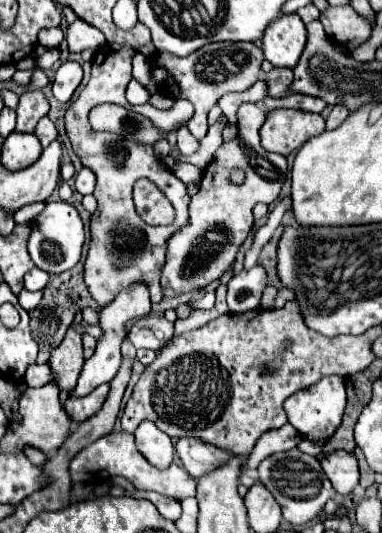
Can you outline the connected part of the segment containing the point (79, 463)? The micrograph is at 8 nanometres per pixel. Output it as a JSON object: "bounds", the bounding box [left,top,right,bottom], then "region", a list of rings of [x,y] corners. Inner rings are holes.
{"bounds":[69,432,195,500],"region":[[[111,432],[107,436],[101,436],[97,442],[83,448],[69,464],[69,472],[72,483],[91,483],[96,480],[107,480],[114,476],[127,478],[135,488],[139,490],[155,490],[163,496],[183,500],[189,496],[195,496],[195,478],[189,476],[181,466],[171,464],[165,470],[159,470],[151,464],[147,464],[145,456],[135,448],[135,438],[129,432]]]}

